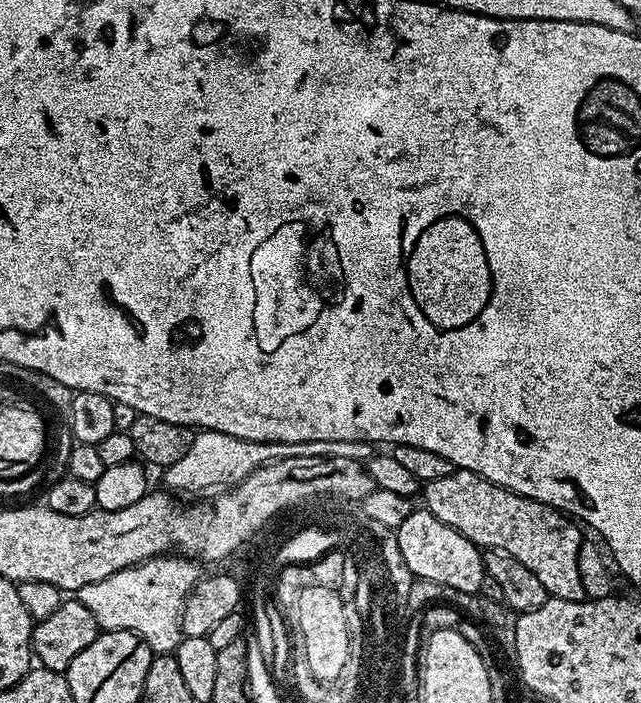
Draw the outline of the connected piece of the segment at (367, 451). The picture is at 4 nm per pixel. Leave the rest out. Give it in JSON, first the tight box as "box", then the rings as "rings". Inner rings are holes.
{"box":[162,430,373,494],"rings":[[[200,430],[196,432],[194,442],[190,444],[190,450],[186,450],[186,454],[182,454],[182,458],[174,462],[174,466],[163,469],[162,476],[165,484],[163,487],[172,494],[184,494],[180,492],[204,494],[217,486],[238,484],[253,470],[273,460],[295,456],[325,456],[326,458],[354,458],[367,462],[373,455],[373,445],[367,440],[311,440],[301,444],[259,444],[234,438],[230,434]],[[215,484],[220,485],[215,486]],[[207,488],[212,489],[207,490]]]}

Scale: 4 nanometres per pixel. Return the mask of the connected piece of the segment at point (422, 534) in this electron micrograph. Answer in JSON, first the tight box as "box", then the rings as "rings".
{"box":[395,510,486,593],"rings":[[[414,510],[395,528],[398,548],[404,559],[404,565],[415,579],[438,582],[442,586],[454,586],[454,590],[479,593],[486,575],[481,549],[470,538],[458,534],[446,522],[438,522],[434,514],[426,510]]]}

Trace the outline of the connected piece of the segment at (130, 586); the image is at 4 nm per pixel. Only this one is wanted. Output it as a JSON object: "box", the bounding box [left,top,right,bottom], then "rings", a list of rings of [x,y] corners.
{"box":[78,554,202,654],"rings":[[[175,554],[157,556],[155,560],[145,560],[143,564],[135,564],[133,568],[118,570],[118,574],[110,574],[102,582],[94,582],[90,586],[82,586],[78,598],[90,614],[99,622],[101,629],[113,632],[126,630],[142,637],[156,654],[172,654],[180,645],[182,639],[181,616],[184,613],[184,603],[192,592],[202,572],[191,559]]]}

